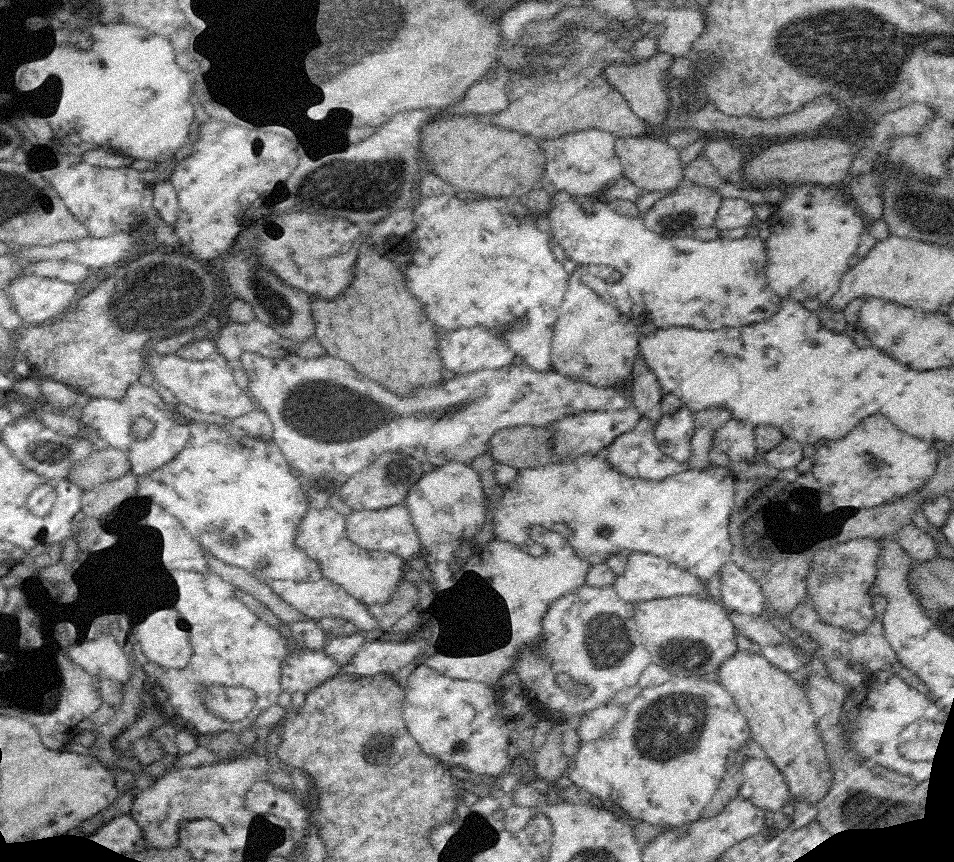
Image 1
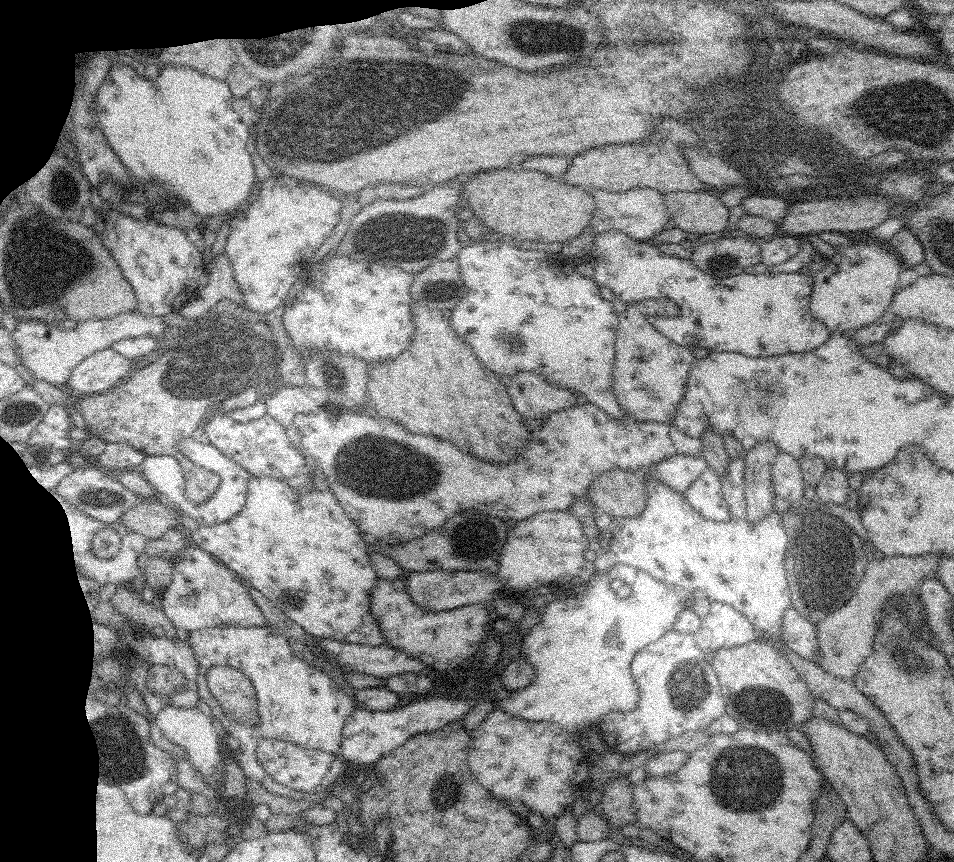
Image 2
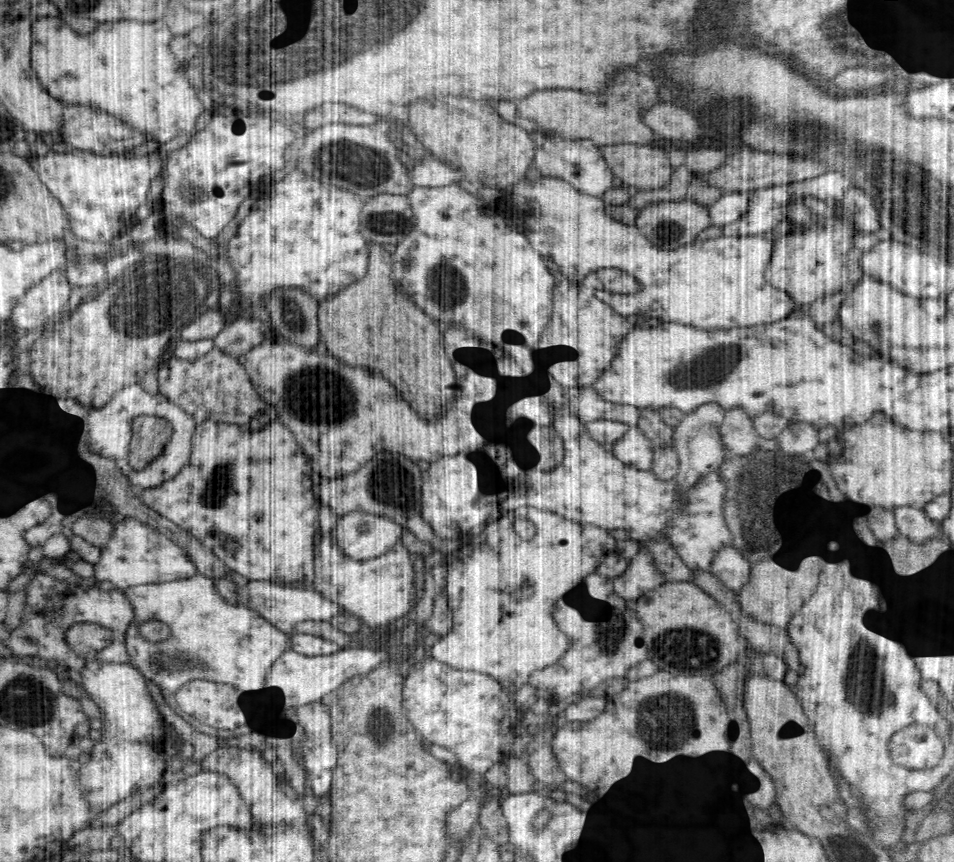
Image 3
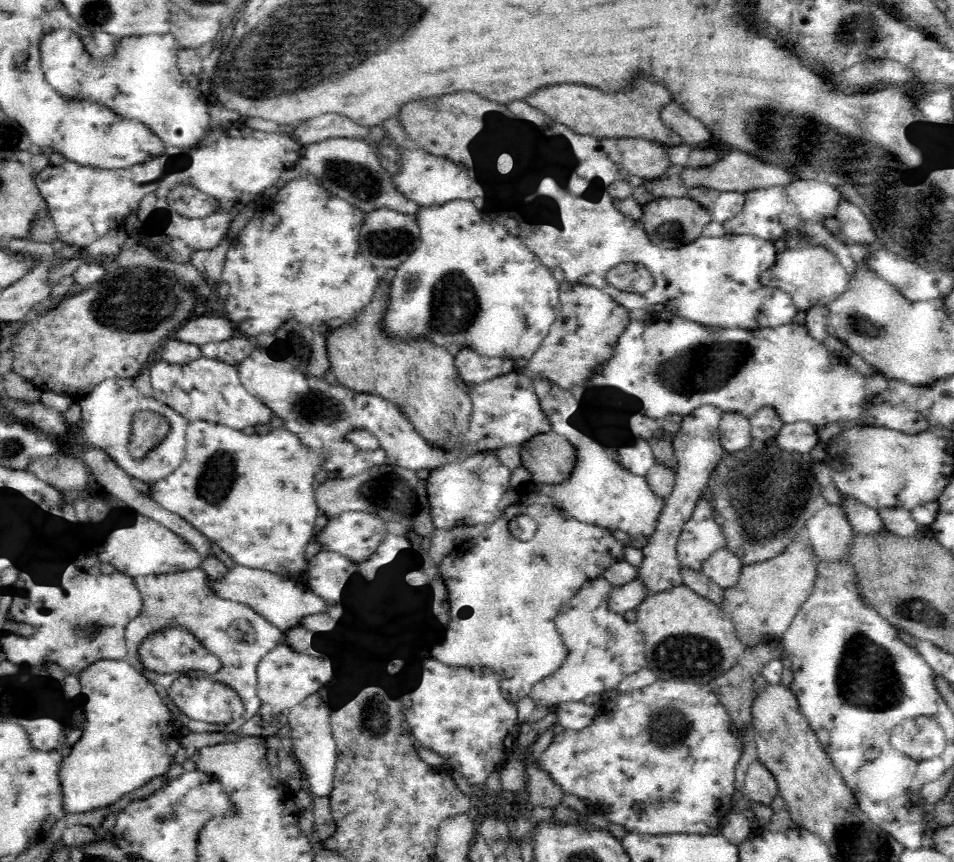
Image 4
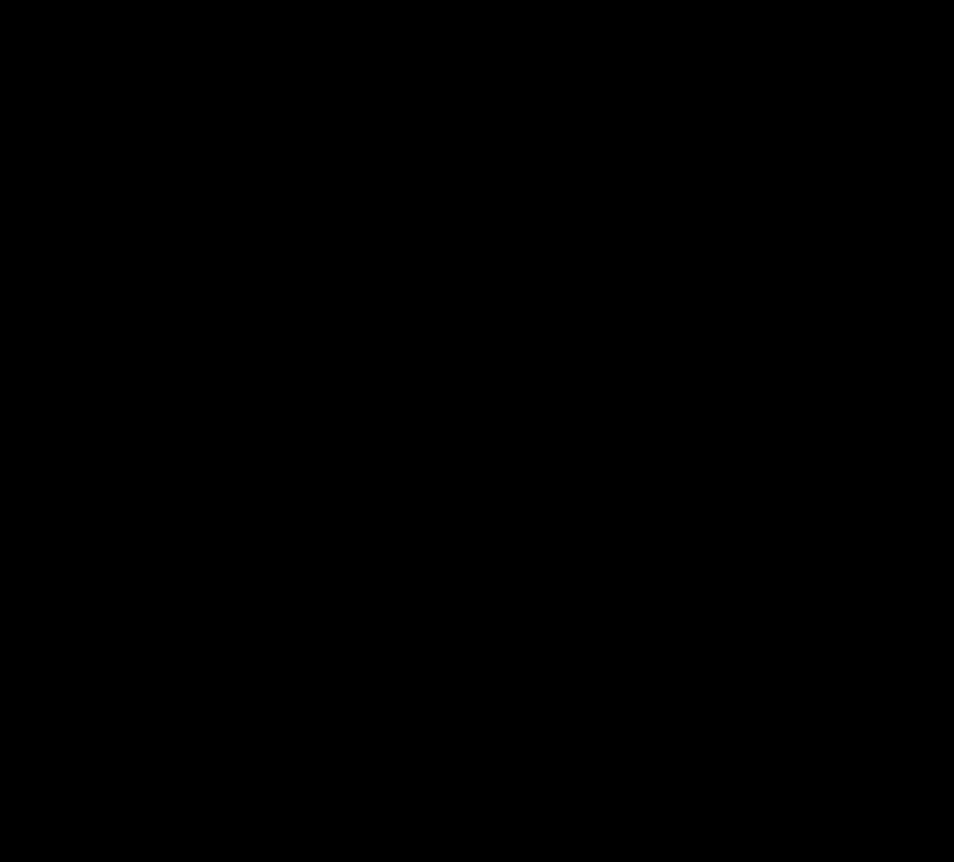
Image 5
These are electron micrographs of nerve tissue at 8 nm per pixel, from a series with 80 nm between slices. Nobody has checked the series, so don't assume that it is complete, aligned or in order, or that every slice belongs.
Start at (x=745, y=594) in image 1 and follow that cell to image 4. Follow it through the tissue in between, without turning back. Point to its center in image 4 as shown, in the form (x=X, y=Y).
(x=722, y=568)

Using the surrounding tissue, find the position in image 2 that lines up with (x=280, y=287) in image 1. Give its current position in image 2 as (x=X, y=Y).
(x=330, y=344)

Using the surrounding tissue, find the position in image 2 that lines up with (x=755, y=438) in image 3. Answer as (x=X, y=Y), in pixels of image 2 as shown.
(x=800, y=481)

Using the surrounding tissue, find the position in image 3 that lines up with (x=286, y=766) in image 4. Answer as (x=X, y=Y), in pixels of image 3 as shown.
(x=291, y=767)

